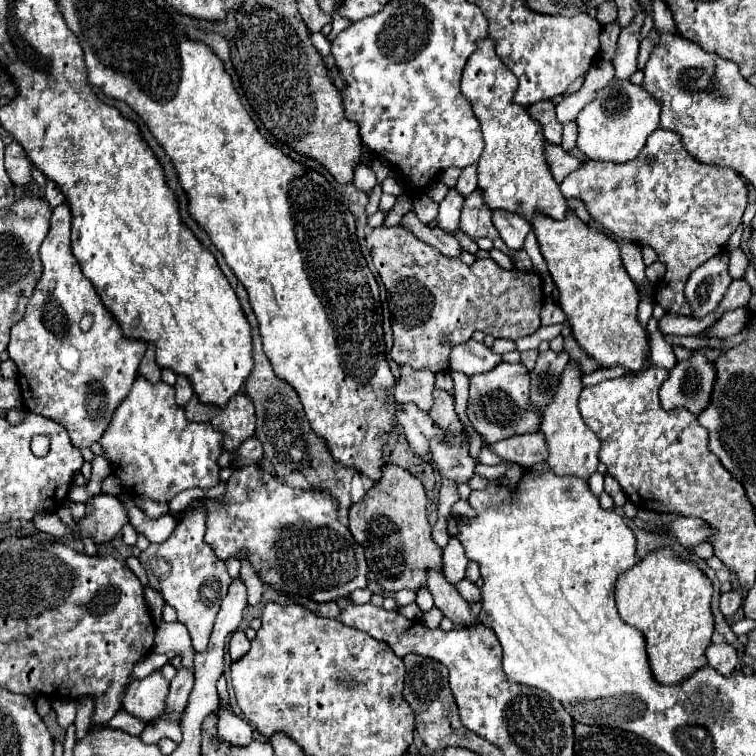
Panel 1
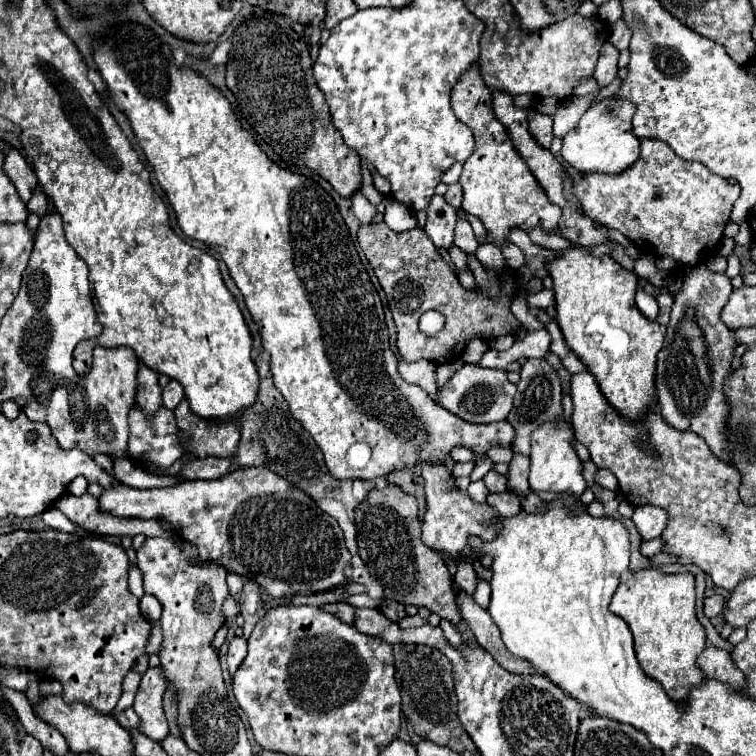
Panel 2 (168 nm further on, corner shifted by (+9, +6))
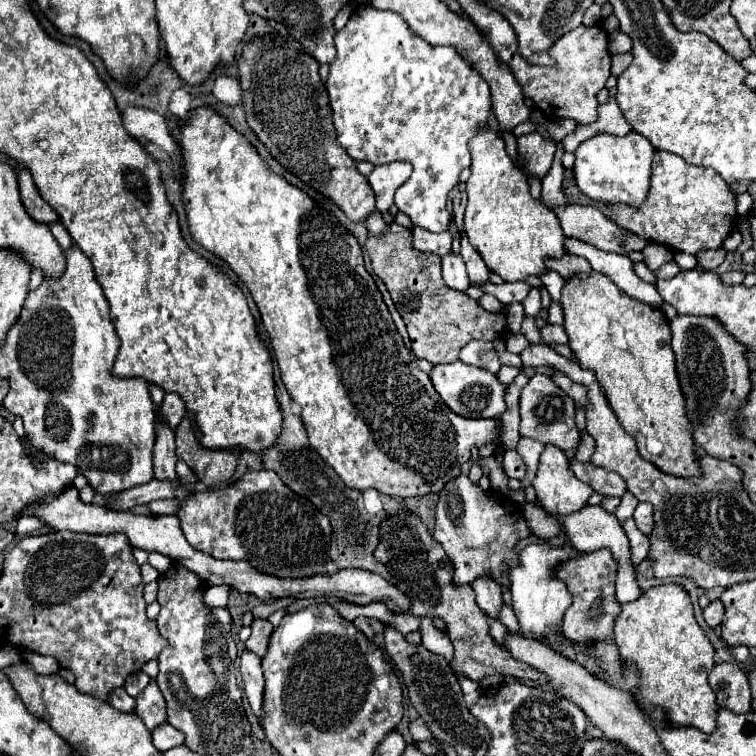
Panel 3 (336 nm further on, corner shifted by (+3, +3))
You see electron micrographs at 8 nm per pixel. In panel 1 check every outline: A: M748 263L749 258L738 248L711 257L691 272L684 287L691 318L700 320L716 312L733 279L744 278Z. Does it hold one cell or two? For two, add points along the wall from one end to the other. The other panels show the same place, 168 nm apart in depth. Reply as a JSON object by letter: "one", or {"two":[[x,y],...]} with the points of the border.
{"A":{"two":[[729,251],[728,272],[732,279]]}}

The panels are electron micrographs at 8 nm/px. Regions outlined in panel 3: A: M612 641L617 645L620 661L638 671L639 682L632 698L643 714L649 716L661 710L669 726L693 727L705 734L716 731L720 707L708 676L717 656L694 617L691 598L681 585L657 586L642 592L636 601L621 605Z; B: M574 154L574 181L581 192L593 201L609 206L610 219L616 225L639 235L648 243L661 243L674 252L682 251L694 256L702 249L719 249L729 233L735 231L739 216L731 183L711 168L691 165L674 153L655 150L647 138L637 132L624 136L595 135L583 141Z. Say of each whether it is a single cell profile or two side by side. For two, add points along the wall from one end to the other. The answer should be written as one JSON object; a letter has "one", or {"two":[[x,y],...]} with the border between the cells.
{"A":"one","B":{"two":[[656,150],[651,159],[649,189],[644,203],[638,207],[629,204],[609,206]]}}

